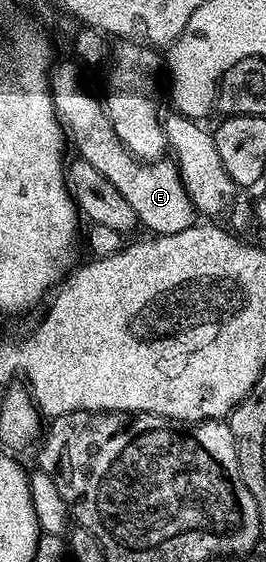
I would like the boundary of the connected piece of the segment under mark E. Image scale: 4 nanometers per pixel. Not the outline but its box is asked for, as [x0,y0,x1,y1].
[49,61,197,235]

